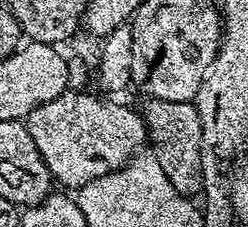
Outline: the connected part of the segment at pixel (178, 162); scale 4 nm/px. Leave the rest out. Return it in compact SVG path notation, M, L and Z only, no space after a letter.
M150 97L144 102L143 116L147 130L147 141L155 159L159 159L159 167L171 179L175 191L192 198L193 193L200 194L203 189L201 179L201 144L203 143L203 123L199 119L199 111L193 101L164 101Z

